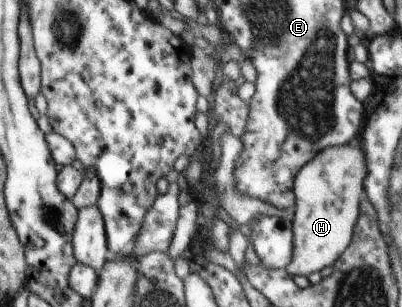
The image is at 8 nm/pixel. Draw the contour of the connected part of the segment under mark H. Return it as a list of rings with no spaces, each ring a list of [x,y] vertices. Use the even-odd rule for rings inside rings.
[[[359,139],[348,144],[322,148],[317,155],[297,173],[293,193],[297,196],[292,221],[293,255],[285,272],[307,276],[322,267],[332,266],[350,243],[355,221],[358,217],[360,193],[366,173],[364,152]]]

